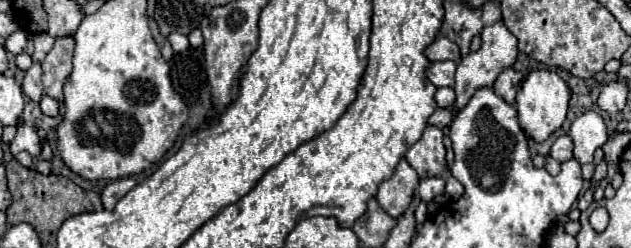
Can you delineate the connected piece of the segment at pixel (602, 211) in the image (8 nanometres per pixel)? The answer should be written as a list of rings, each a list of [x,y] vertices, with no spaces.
[[[599,207],[593,211],[589,221],[596,232],[603,232],[609,223],[609,214],[605,208]]]

